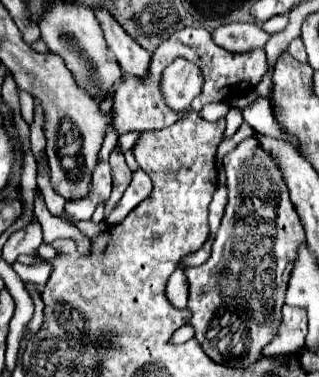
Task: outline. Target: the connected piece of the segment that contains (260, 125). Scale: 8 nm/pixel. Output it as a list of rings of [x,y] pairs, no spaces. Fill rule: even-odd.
[[[259,99],[255,101],[253,105],[241,109],[241,115],[243,115],[243,121],[247,125],[251,125],[255,131],[263,133],[263,135],[271,135],[275,139],[285,139],[287,143],[291,143],[295,149],[297,149],[297,143],[295,143],[295,137],[287,135],[279,123],[275,123],[275,117],[271,115],[271,105],[267,99]]]

